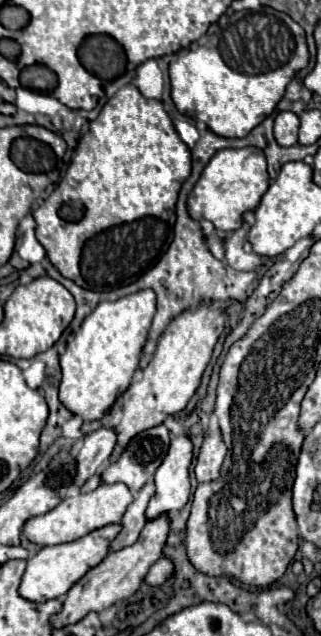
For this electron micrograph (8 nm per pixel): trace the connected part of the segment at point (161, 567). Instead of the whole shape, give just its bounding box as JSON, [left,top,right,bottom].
[145,557,175,585]

